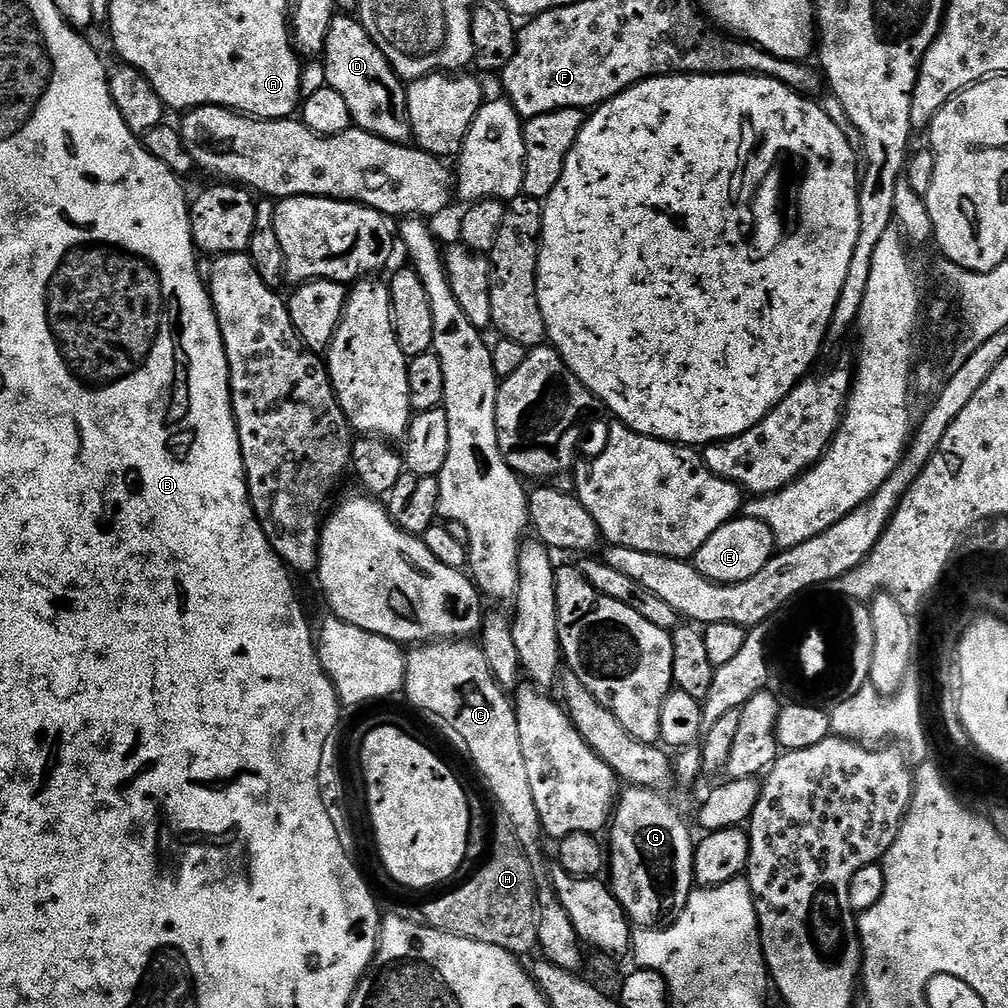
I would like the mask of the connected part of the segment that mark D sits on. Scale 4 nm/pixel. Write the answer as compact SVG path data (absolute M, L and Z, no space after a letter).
M337 14L334 22L330 22L330 34L326 34L322 61L324 60L323 83L329 88L338 90L342 98L346 98L346 107L350 110L353 125L370 134L378 134L378 138L386 138L395 144L408 144L412 140L410 126L410 110L408 109L408 90L405 81L400 79L390 62L378 50L378 46L370 38L359 19L352 14Z

